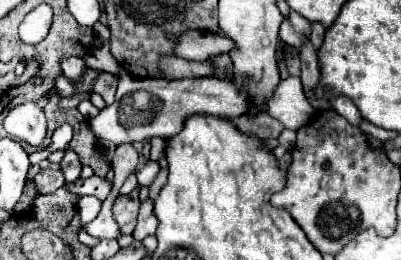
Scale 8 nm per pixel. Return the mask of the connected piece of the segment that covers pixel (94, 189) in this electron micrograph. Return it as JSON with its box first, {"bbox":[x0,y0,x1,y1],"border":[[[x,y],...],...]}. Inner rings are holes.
{"bbox":[71,177,111,199],"border":[[[89,177],[89,179],[79,179],[77,183],[71,183],[71,191],[77,195],[95,195],[97,199],[105,199],[111,191],[111,181],[109,179],[99,179],[99,177]]]}

